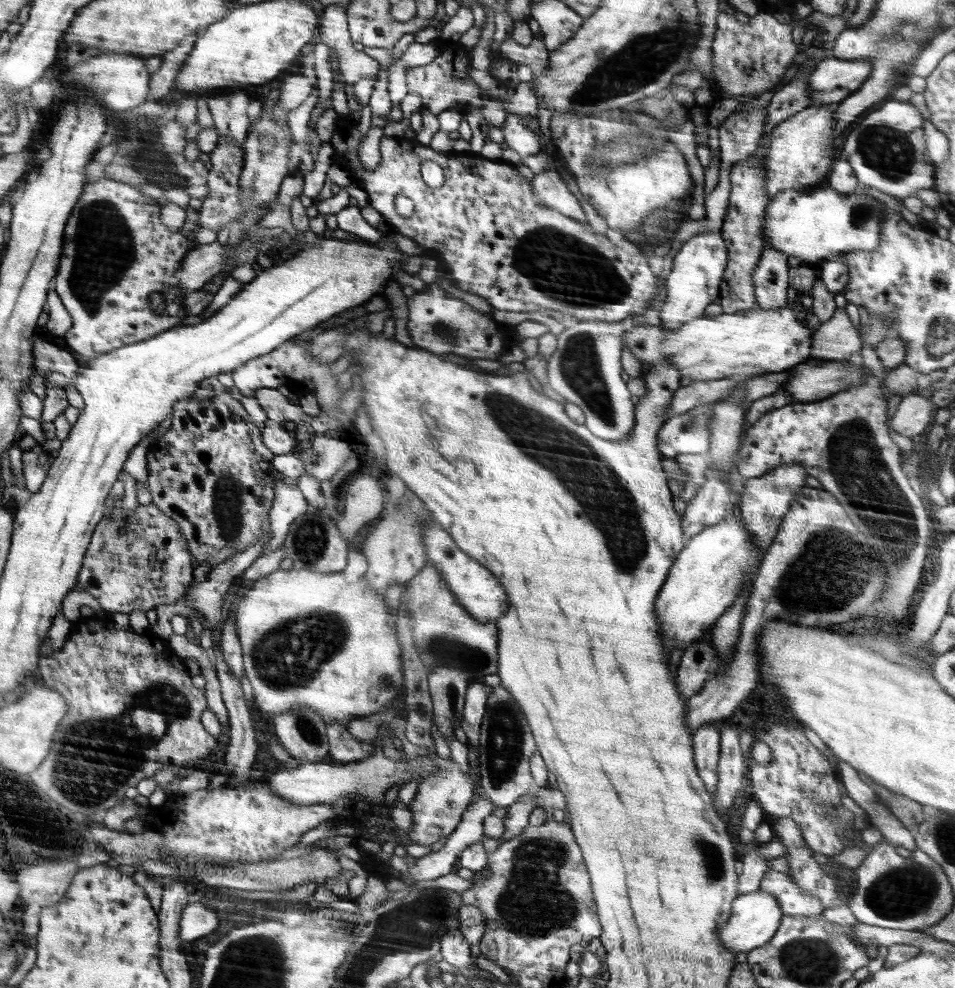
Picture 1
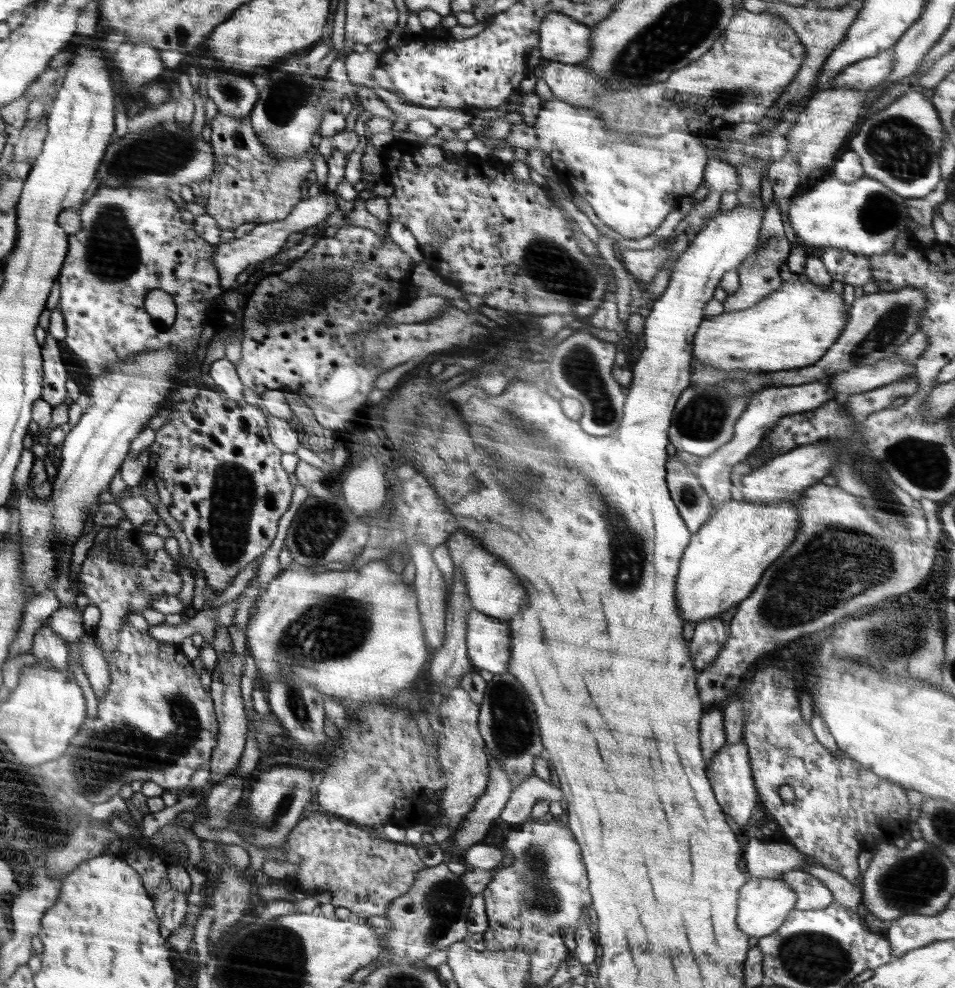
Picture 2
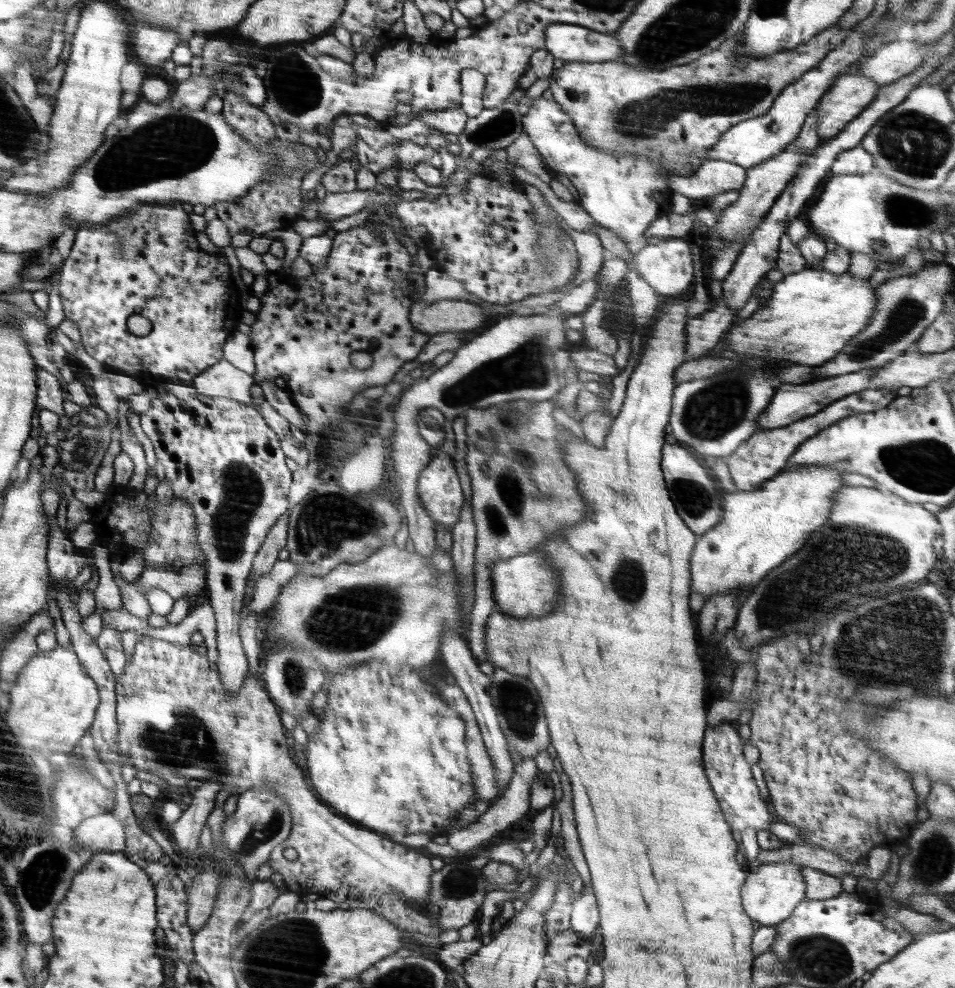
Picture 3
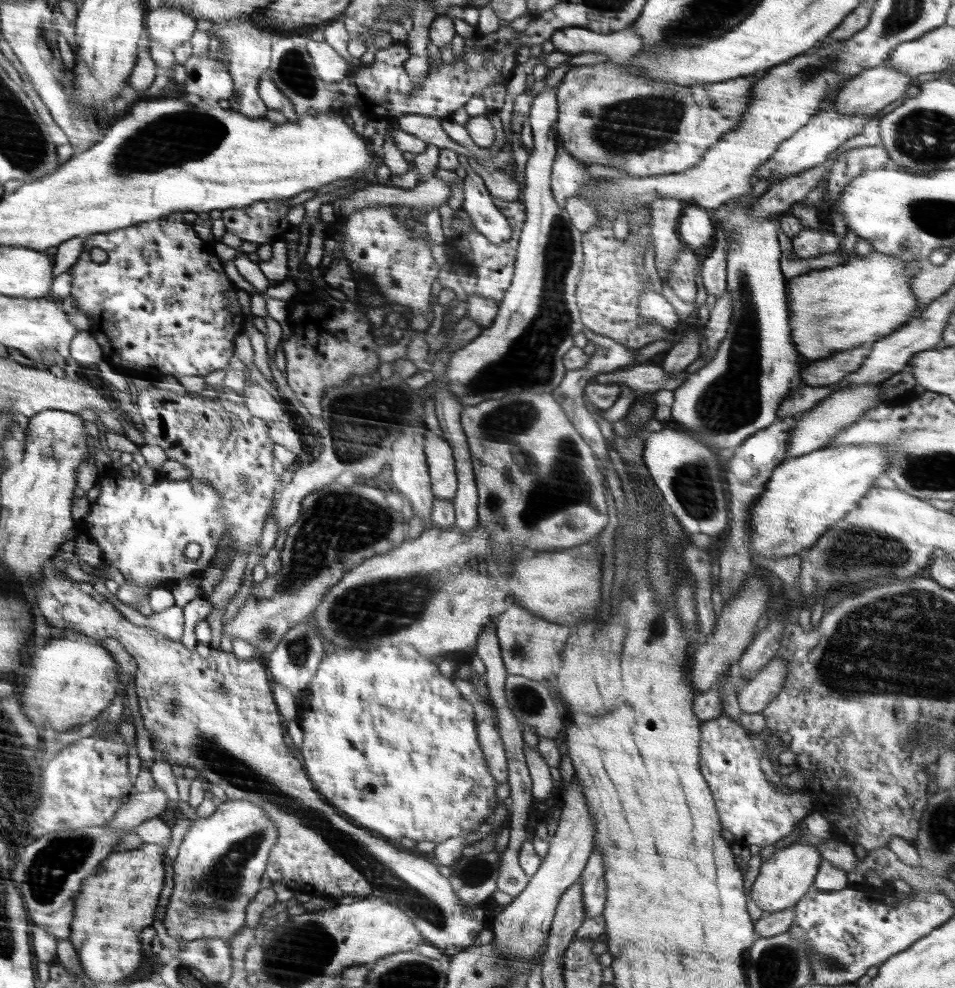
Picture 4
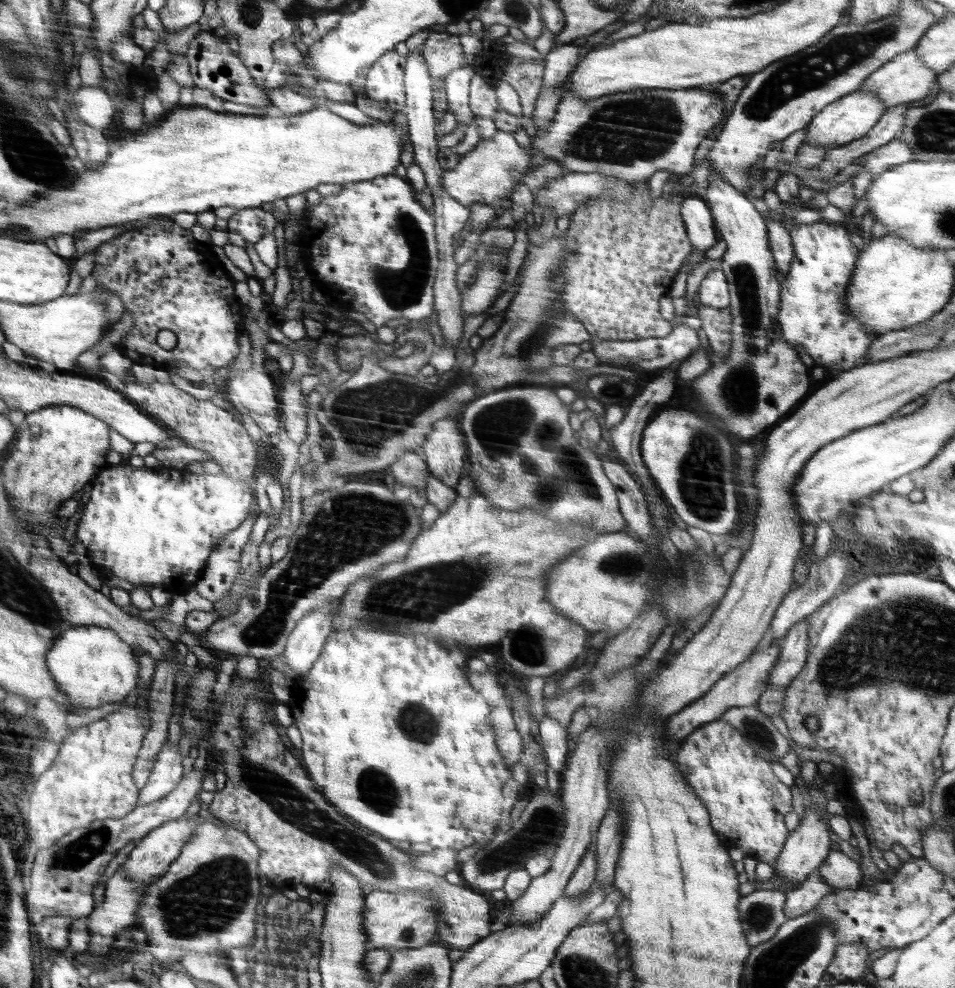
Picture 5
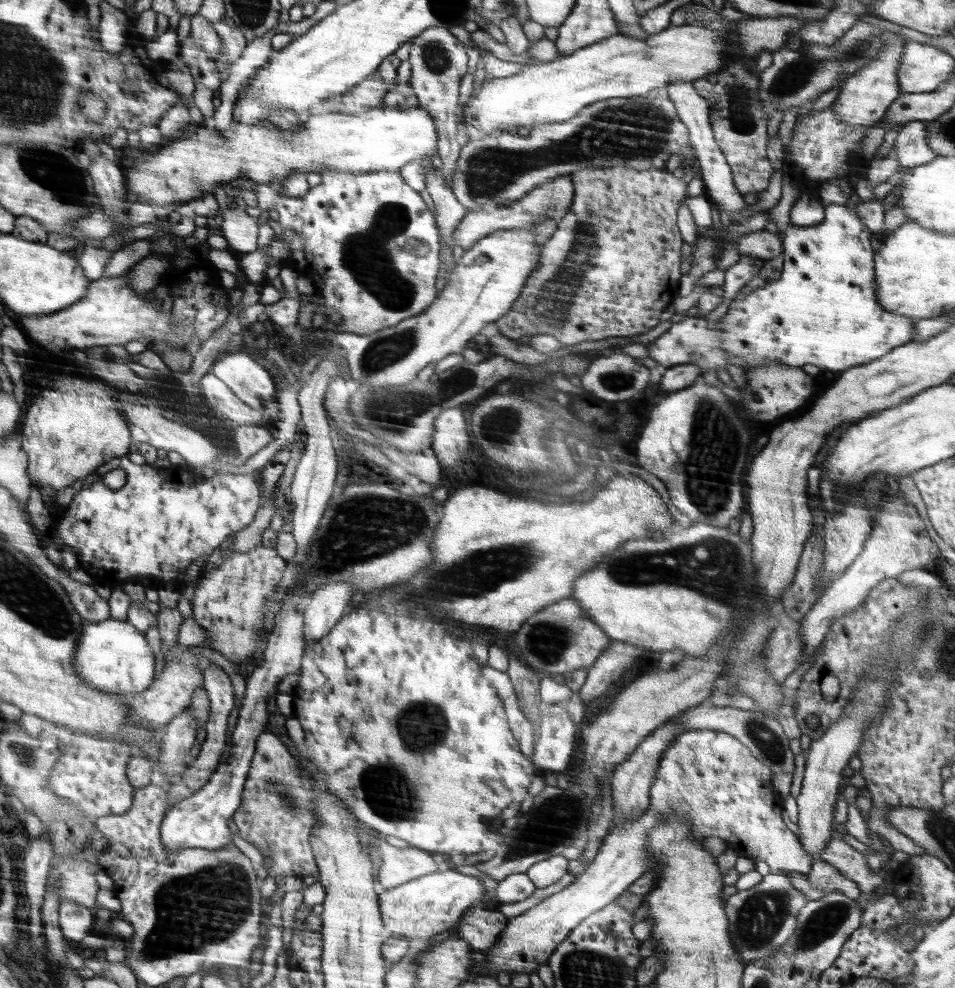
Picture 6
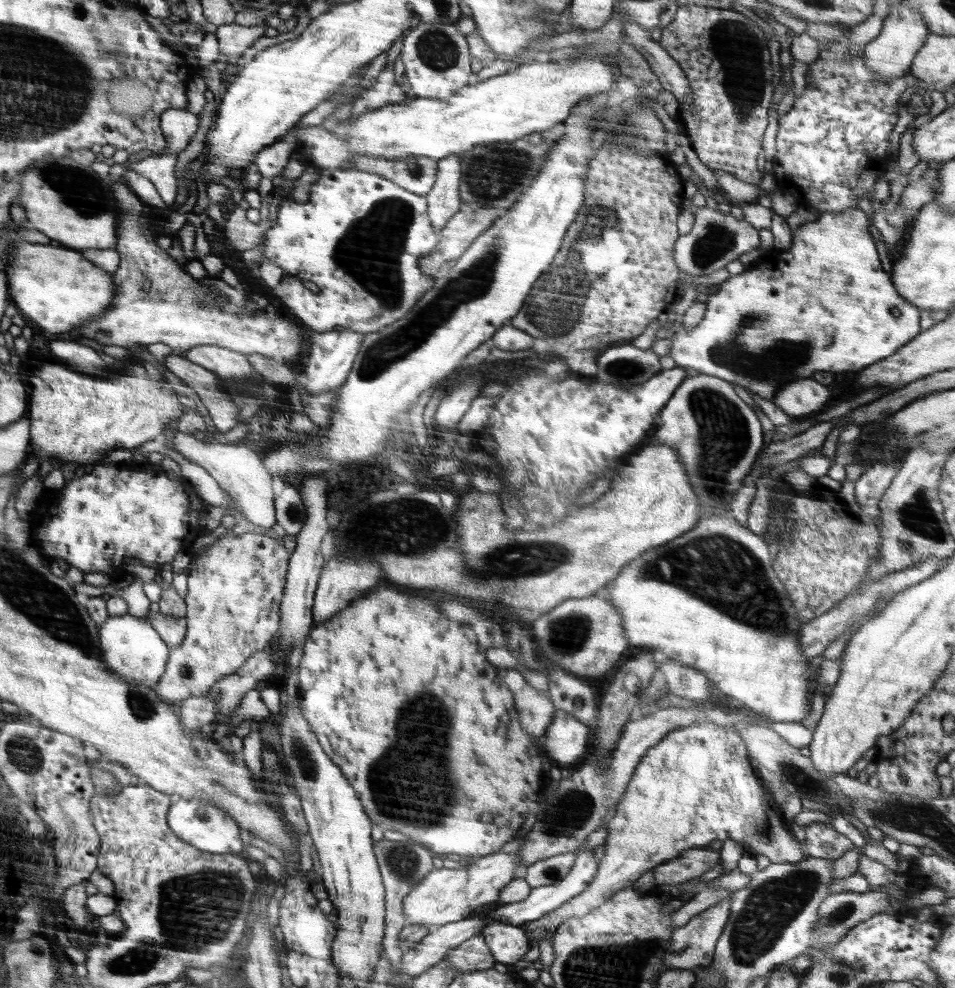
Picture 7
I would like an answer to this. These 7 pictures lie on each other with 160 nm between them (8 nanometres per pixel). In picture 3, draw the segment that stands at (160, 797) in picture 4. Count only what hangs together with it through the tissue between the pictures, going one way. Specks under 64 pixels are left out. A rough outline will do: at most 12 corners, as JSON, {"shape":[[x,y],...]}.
{"shape":[[112,812],[69,834],[96,853],[122,851],[123,824]]}

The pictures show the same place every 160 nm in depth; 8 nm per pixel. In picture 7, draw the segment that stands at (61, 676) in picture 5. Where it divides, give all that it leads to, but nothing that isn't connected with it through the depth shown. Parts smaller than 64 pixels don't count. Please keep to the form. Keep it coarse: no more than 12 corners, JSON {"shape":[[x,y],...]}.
{"shape":[[108,617],[100,647],[112,674],[154,686],[168,648],[148,620]]}

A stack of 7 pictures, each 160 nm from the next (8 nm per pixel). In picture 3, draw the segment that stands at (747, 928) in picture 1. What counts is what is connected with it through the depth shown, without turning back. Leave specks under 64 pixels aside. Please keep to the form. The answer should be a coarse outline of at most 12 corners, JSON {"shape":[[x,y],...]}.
{"shape":[[795,862],[752,866],[742,890],[752,921],[778,925],[805,899]]}

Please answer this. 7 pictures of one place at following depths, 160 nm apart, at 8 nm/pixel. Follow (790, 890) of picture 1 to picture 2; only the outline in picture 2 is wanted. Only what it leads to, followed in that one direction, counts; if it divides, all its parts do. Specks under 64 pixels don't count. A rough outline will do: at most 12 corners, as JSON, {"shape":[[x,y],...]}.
{"shape":[[794,869],[780,877],[796,893],[795,910],[835,903],[828,887]]}

